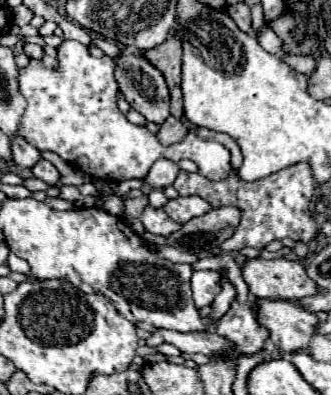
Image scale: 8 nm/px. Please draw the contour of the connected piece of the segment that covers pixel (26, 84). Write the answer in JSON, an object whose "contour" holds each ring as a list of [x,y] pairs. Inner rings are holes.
{"contour":[[[63,41],[57,47],[57,61],[59,61],[59,71],[45,69],[41,61],[31,61],[29,67],[19,69],[19,91],[27,99],[27,109],[23,115],[21,123],[21,135],[33,143],[37,149],[49,149],[57,153],[63,161],[71,163],[77,167],[81,173],[93,177],[93,179],[103,179],[103,181],[125,181],[125,179],[143,179],[151,165],[159,159],[171,159],[171,161],[181,161],[181,159],[191,159],[199,167],[199,175],[207,179],[225,179],[231,171],[229,167],[229,151],[211,141],[203,141],[195,135],[195,131],[189,131],[187,137],[181,143],[175,145],[161,145],[159,139],[145,127],[145,125],[133,125],[125,119],[125,115],[117,109],[117,93],[119,85],[113,77],[115,71],[115,61],[111,57],[93,57],[85,45],[79,41]]]}

